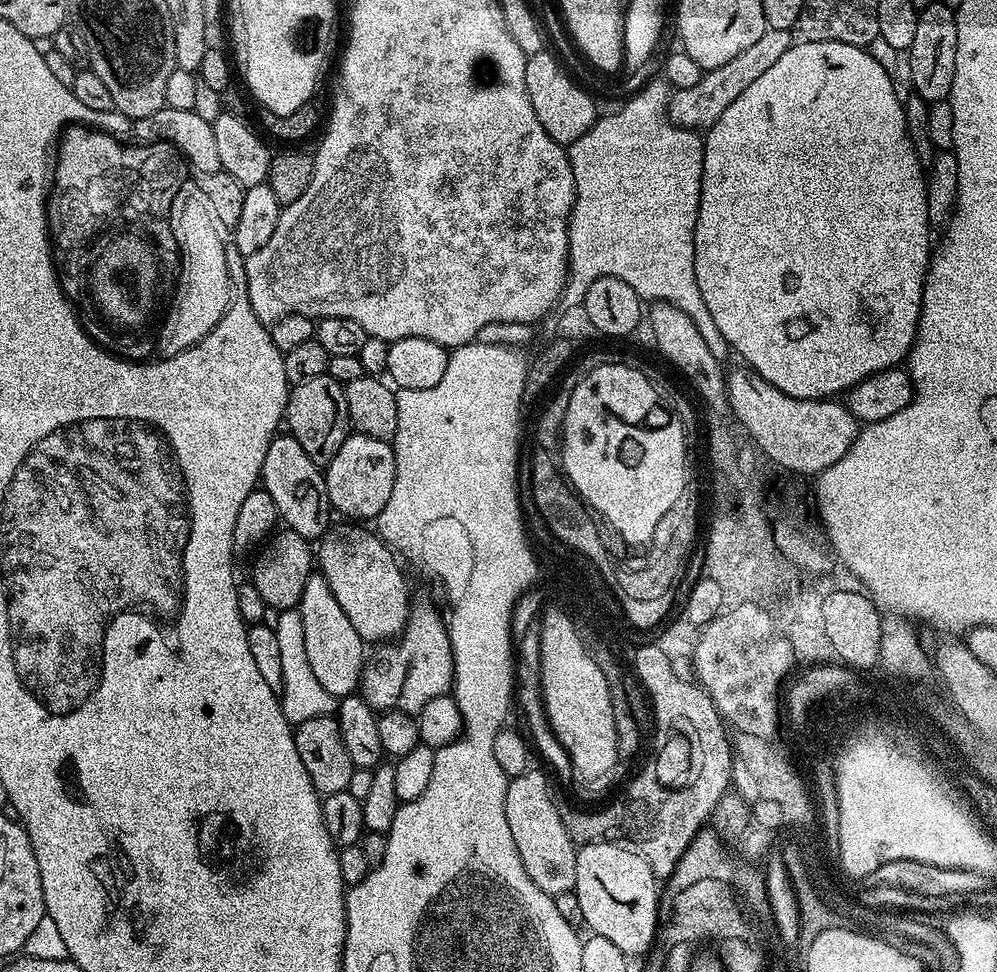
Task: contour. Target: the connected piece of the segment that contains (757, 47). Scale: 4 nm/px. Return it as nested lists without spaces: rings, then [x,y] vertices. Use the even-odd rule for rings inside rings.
[[[768,28],[762,38],[758,38],[758,42],[752,43],[747,50],[742,50],[738,58],[730,58],[730,62],[725,62],[722,66],[707,69],[704,77],[696,85],[690,86],[690,90],[673,91],[668,101],[669,120],[679,128],[712,128],[714,122],[718,122],[718,118],[722,118],[722,114],[730,107],[730,102],[734,102],[734,98],[738,98],[738,94],[742,94],[742,90],[746,90],[746,86],[750,86],[754,78],[766,74],[766,70],[770,70],[770,66],[774,66],[774,62],[778,62],[778,58],[782,58],[782,54],[792,48],[792,35],[789,30]]]

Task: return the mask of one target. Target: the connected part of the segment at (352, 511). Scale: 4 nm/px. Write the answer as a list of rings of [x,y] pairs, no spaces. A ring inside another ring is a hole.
[[[349,434],[323,474],[328,501],[339,515],[341,512],[352,522],[372,522],[390,502],[390,490],[394,490],[396,481],[396,455],[389,441]]]

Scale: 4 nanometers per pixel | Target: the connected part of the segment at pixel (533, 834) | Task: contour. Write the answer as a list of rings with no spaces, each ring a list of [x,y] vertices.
[[[536,766],[509,779],[506,790],[506,822],[514,837],[514,846],[518,846],[518,858],[522,858],[522,866],[526,866],[526,874],[530,874],[534,886],[553,898],[563,892],[573,891],[576,886],[578,848],[570,834],[566,834],[566,826],[562,826],[560,810],[561,805],[552,801],[547,778]]]

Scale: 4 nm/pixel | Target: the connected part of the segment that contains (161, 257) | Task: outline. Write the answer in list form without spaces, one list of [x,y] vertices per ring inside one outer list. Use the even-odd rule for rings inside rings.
[[[83,126],[65,128],[54,152],[54,171],[50,176],[48,194],[48,230],[60,284],[64,287],[68,299],[78,309],[79,315],[86,321],[87,327],[93,333],[101,332],[108,340],[116,340],[116,344],[120,348],[128,348],[131,344],[140,344],[148,335],[149,339],[159,329],[162,321],[167,317],[168,305],[172,302],[172,293],[176,291],[176,278],[180,274],[180,251],[178,242],[174,242],[168,215],[170,214],[170,202],[174,202],[174,194],[178,194],[182,183],[180,164],[182,165],[182,157],[173,144],[125,142],[123,139],[108,136],[94,128]]]

